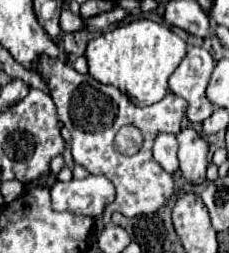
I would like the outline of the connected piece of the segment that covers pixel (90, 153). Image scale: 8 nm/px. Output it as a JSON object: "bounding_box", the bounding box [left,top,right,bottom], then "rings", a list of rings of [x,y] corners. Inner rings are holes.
{"bounding_box":[37,55,185,217],"rings":[[[41,55],[37,59],[39,73],[49,87],[49,93],[57,105],[59,121],[71,131],[73,139],[73,159],[77,165],[85,167],[91,175],[105,175],[115,185],[115,201],[107,205],[105,217],[119,211],[125,217],[149,215],[155,213],[175,191],[173,177],[161,169],[161,165],[153,159],[153,141],[157,133],[173,133],[181,131],[181,121],[185,117],[185,101],[173,93],[167,93],[159,103],[149,107],[133,105],[125,93],[115,89],[113,85],[105,85],[95,81],[91,75],[81,75],[73,67],[69,67],[61,57]],[[135,125],[141,129],[145,143],[141,151],[133,157],[121,155],[115,149],[113,137],[119,127]]]}

